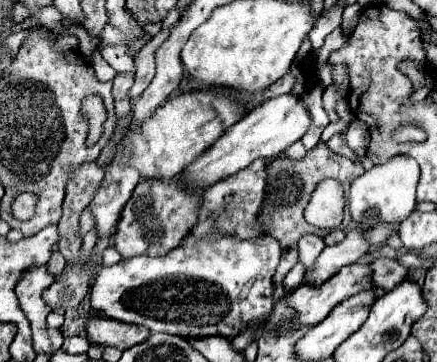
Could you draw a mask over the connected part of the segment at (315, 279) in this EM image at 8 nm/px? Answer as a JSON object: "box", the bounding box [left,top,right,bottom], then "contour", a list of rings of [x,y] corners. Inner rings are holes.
{"box":[303,231,369,285],"contour":[[[349,231],[347,237],[331,247],[325,247],[321,251],[321,255],[317,257],[317,261],[313,263],[313,267],[305,269],[303,275],[303,283],[309,285],[317,285],[317,283],[325,283],[325,279],[329,279],[329,275],[335,275],[341,267],[355,263],[361,255],[365,255],[369,251],[369,241],[363,237],[363,231]]]}

